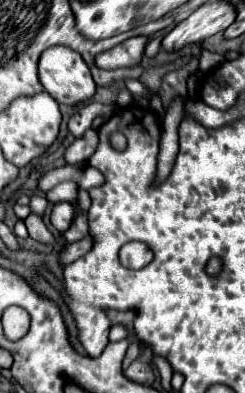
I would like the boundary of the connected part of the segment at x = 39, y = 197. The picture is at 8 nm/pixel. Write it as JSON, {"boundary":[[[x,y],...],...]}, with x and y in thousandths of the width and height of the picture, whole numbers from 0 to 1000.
{"boundary":[[[167,491],[139,494],[122,501],[122,532],[127,542],[147,542],[176,550],[192,529],[196,511],[184,499]]]}

